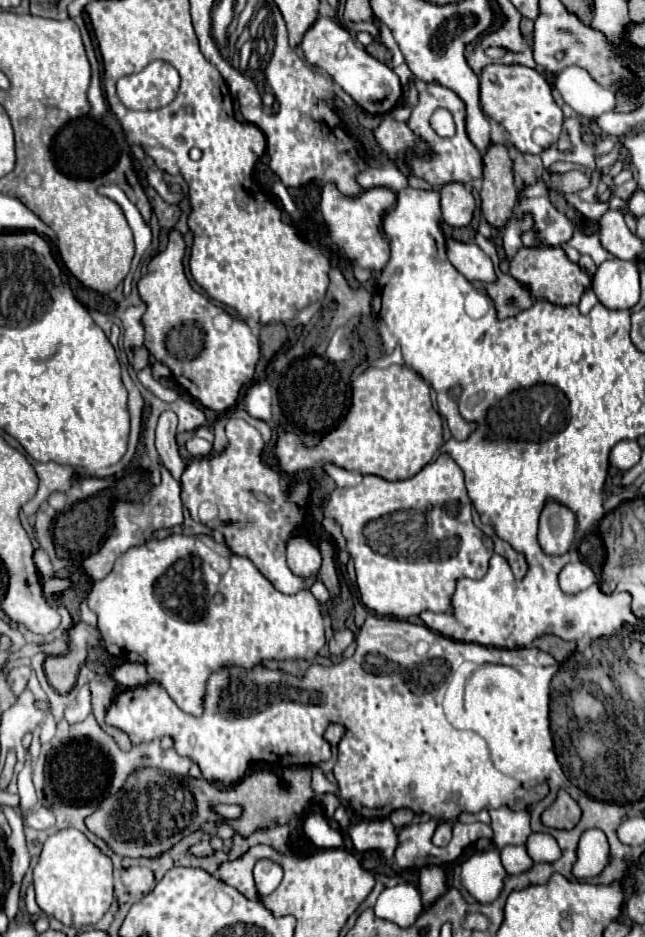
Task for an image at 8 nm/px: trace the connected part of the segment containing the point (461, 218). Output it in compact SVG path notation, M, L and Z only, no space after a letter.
M448 182L440 188L440 196L442 196L442 200L440 200L442 218L446 224L450 224L454 228L470 224L476 204L464 184Z

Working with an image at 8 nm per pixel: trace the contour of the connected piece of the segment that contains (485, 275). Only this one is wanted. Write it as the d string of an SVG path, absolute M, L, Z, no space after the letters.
M450 236L446 238L446 252L452 266L470 282L494 280L496 274L492 268L492 260L474 242L460 242Z

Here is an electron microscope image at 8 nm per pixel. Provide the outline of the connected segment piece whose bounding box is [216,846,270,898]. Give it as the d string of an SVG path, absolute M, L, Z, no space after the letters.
M256 846L256 848L248 848L242 856L234 858L234 860L226 860L220 864L216 876L226 882L228 886L236 888L240 894L244 894L246 898L254 896L254 882L252 882L252 868L258 860L268 858L270 850L264 846Z

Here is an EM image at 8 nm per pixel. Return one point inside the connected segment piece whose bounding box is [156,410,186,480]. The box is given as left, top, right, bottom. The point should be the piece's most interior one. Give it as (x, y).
(166, 444)

